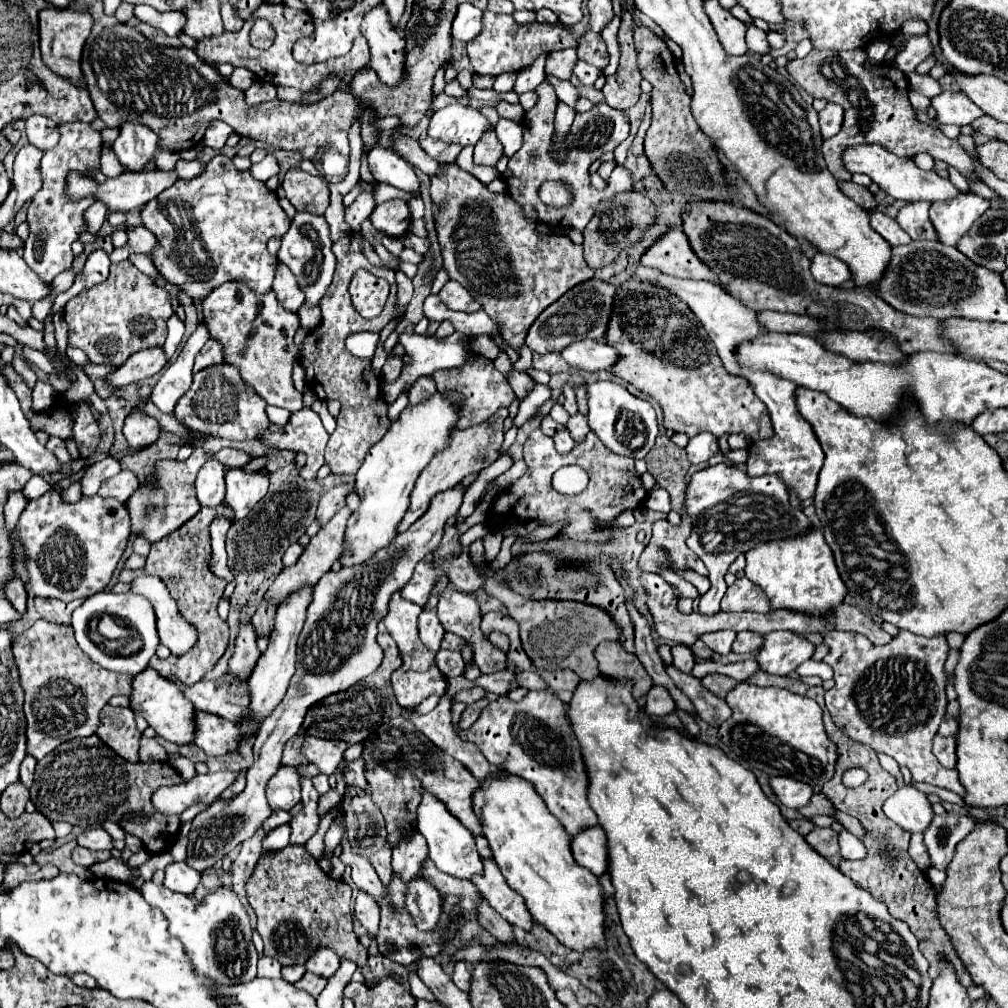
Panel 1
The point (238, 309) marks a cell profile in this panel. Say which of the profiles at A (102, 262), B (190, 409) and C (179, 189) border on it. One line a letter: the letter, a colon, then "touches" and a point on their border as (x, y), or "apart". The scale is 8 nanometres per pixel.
A: apart
B: touches (246, 382)
C: touches (238, 281)

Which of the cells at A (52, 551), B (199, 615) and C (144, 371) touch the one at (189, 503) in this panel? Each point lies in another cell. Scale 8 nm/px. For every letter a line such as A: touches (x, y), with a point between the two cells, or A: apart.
A: touches (128, 519)
B: touches (177, 527)
C: apart

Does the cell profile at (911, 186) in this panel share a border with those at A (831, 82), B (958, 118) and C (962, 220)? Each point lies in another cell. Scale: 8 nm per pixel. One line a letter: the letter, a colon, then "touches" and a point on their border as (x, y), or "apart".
A: touches (870, 144)
B: apart
C: touches (946, 199)

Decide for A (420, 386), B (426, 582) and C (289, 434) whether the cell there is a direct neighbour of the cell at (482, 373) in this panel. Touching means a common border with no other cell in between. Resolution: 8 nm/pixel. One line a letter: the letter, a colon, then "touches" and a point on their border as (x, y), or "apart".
A: touches (434, 381)
B: apart
C: apart

